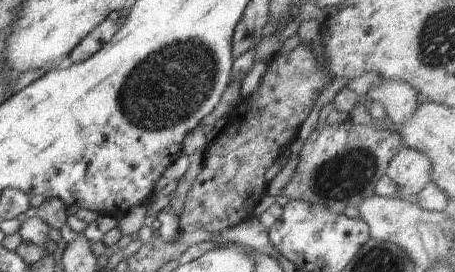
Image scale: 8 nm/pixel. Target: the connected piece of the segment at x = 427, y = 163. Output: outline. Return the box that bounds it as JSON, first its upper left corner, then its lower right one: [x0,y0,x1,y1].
[387,147,433,199]

